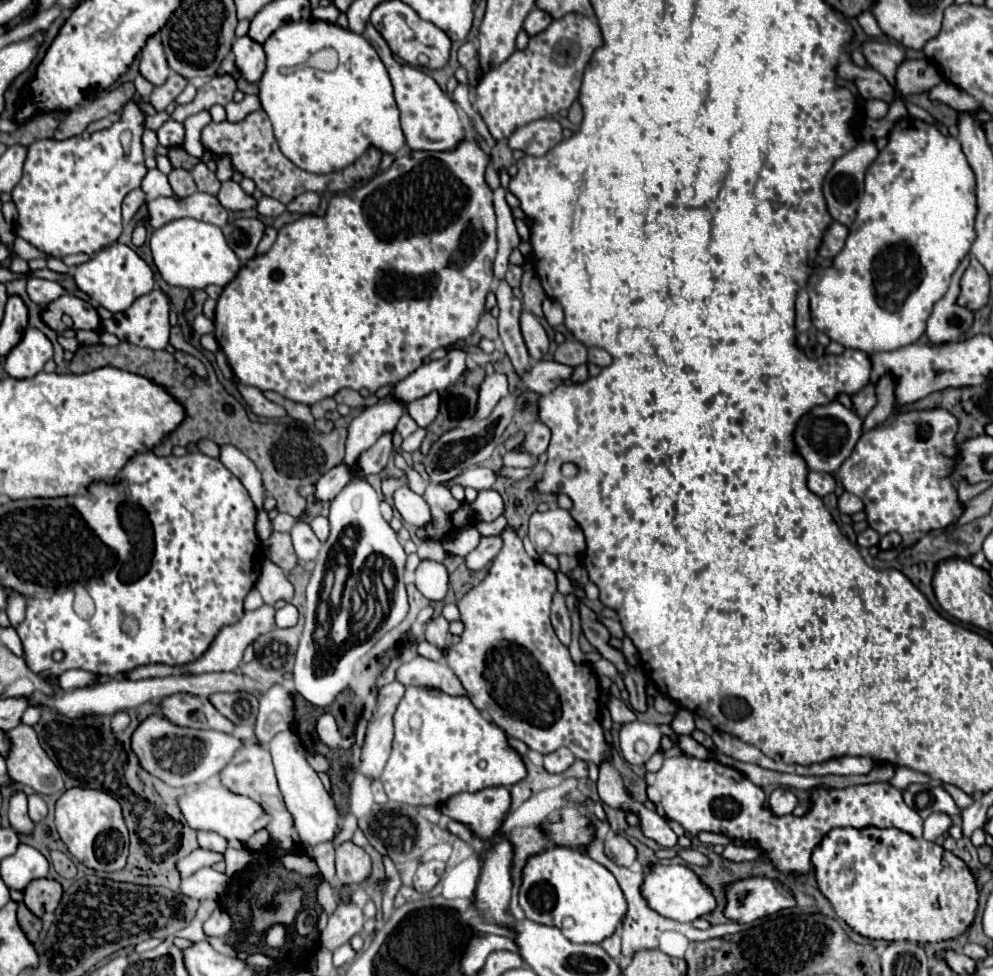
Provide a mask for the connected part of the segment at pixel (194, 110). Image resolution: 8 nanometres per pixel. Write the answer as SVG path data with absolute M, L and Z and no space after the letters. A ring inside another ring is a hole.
M230 74L214 76L202 88L198 88L198 94L196 94L196 98L190 104L176 106L176 110L172 114L172 120L184 122L188 116L198 114L202 110L208 110L214 104L226 105L233 100L235 92L236 80L234 80L234 76L230 76Z

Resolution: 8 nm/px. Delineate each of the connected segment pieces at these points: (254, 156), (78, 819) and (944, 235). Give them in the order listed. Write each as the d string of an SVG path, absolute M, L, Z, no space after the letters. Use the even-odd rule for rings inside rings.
M256 110L250 112L246 116L246 120L242 122L210 122L204 130L202 130L202 146L215 154L216 158L228 154L232 158L232 168L236 172L240 172L242 176L254 180L256 188L270 196L280 200L282 204L292 202L296 196L312 190L312 192L326 192L326 190L346 190L348 186L354 186L354 182L360 180L370 180L380 166L382 160L382 152L378 148L368 148L356 162L352 162L350 166L346 166L346 170L334 172L334 174L310 174L306 170L300 170L298 166L294 166L278 148L278 142L272 134L272 124L268 120L268 114L264 110Z
M70 788L56 802L56 830L68 852L86 868L118 872L128 858L128 828L116 798L102 790Z
M906 116L890 130L888 144L866 170L864 182L864 196L846 246L830 268L810 276L808 294L812 324L820 332L844 348L874 354L908 346L924 334L932 306L946 294L954 270L976 240L976 180L956 138L942 136L934 124Z

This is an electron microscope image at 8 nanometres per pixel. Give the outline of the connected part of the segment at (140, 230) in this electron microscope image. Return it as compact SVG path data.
M148 216L144 218L144 220L140 220L138 224L136 224L136 228L134 228L134 232L132 232L132 244L136 246L136 248L140 248L144 242L146 242L146 238L148 238L148 230L146 230L146 222L148 222Z

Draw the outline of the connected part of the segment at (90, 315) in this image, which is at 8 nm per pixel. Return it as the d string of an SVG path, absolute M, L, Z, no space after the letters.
M64 294L48 304L48 308L42 312L42 320L56 332L64 332L66 328L98 332L102 322L94 304L72 294Z

